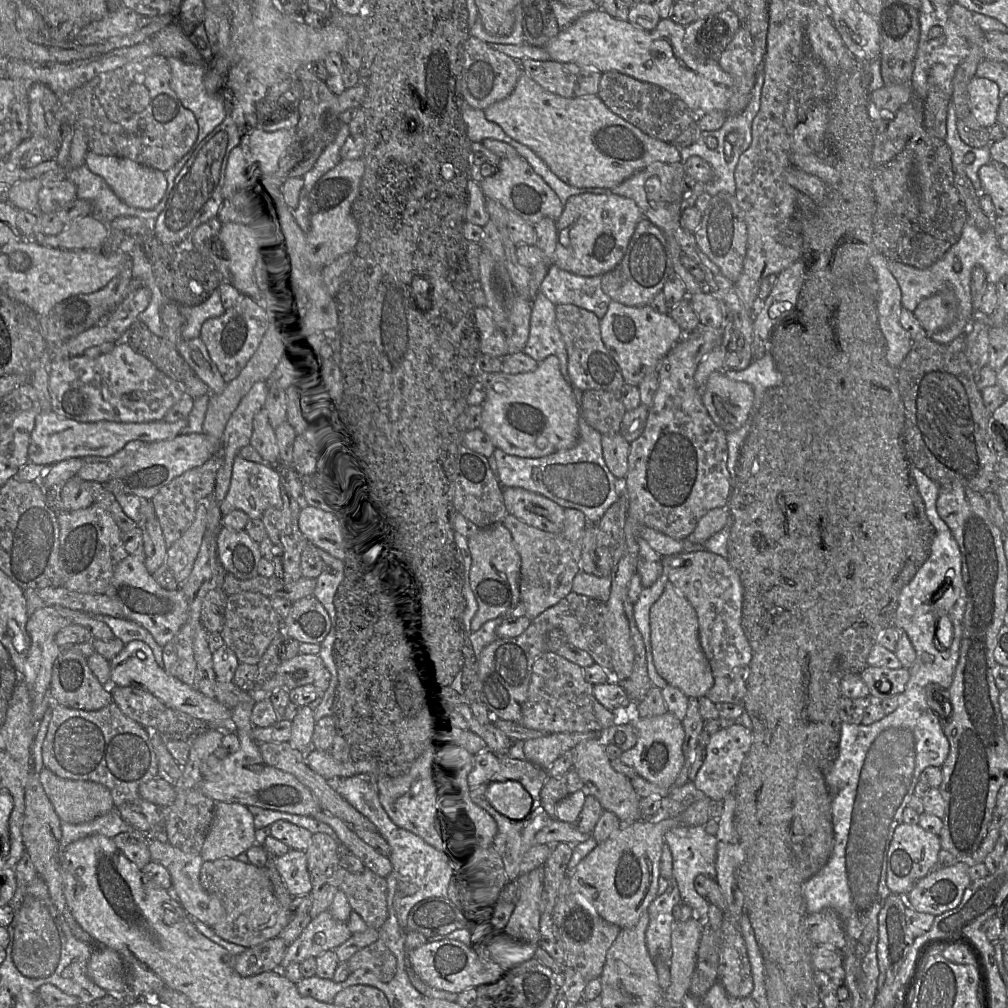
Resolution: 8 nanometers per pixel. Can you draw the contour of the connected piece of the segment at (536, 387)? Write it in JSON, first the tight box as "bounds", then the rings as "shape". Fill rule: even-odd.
{"bounds":[476,356,581,459],"shape":[[[548,356],[533,371],[526,373],[479,372],[476,382],[482,384],[486,391],[485,400],[481,405],[480,429],[489,436],[496,448],[509,455],[536,459],[569,449],[576,444],[581,407],[561,375],[556,356]]]}

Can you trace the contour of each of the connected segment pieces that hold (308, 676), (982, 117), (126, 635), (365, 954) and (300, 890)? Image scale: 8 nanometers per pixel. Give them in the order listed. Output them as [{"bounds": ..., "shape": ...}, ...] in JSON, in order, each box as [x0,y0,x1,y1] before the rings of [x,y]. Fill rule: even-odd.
[{"bounds":[276,655,325,690],"shape":[[[296,655],[282,661],[276,669],[286,690],[291,690],[307,684],[313,684],[321,676],[325,666],[319,655]]]},{"bounds":[968,76,1000,128],"shape":[[[975,76],[968,86],[969,104],[976,121],[990,128],[997,123],[1000,104],[998,85],[987,78]]]},{"bounds":[95,615,163,667],"shape":[[[108,615],[95,616],[105,622],[113,631],[116,638],[124,644],[134,640],[145,642],[152,650],[154,658],[160,667],[163,667],[162,647],[155,641],[152,634],[140,624],[126,618],[114,618]]]},{"bounds":[347,940,396,983],"shape":[[[379,940],[356,952],[347,962],[350,973],[366,969],[384,983],[392,981],[396,974],[396,958]]]},{"bounds":[274,849,312,897],"shape":[[[290,849],[285,855],[276,857],[274,863],[288,892],[293,897],[311,893],[312,883],[305,851]]]}]

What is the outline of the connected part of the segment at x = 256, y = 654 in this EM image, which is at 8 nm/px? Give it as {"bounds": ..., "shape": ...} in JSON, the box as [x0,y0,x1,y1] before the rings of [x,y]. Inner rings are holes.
{"bounds":[221,592,283,664],"shape":[[[239,592],[227,595],[225,618],[221,635],[236,654],[239,663],[257,664],[272,640],[283,630],[283,620],[271,604],[271,599],[255,592]]]}

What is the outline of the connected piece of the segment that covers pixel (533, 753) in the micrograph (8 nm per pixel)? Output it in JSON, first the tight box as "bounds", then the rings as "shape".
{"bounds":[523,732,599,770],"shape":[[[553,732],[539,738],[527,739],[523,742],[524,760],[547,770],[564,752],[583,741],[598,738],[599,732]]]}

